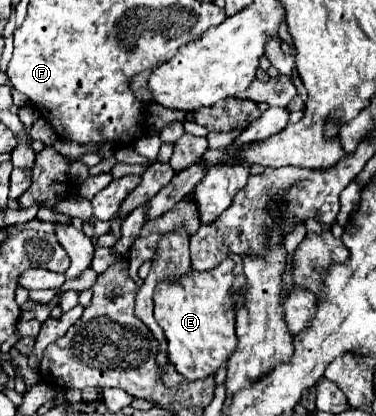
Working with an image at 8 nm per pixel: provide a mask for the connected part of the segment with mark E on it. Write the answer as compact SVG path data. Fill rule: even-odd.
M226 259L218 267L208 269L208 271L190 271L174 285L168 281L158 285L158 291L154 295L154 317L158 325L164 329L164 335L168 339L170 363L180 375L184 375L190 381L206 379L214 375L228 361L228 357L234 353L238 345L238 339L234 333L234 313L236 313L236 307L242 305L244 297L232 291L232 285L234 285L234 261L232 259Z

